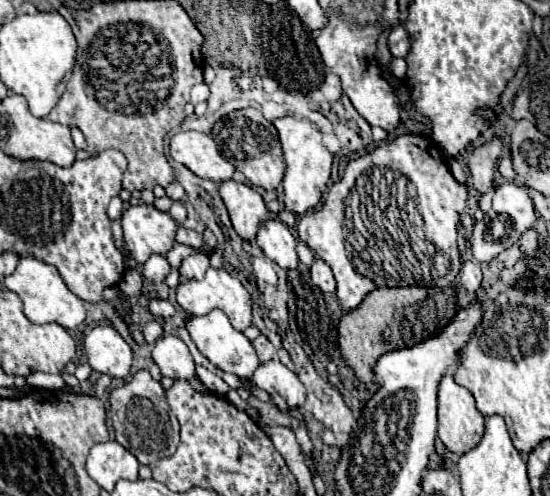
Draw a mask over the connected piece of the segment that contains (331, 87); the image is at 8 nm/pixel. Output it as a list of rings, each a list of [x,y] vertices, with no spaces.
[[[327,73],[323,85],[321,85],[321,91],[325,95],[327,101],[337,101],[341,95],[343,95],[343,89],[341,89],[341,79],[335,75],[335,73]]]

